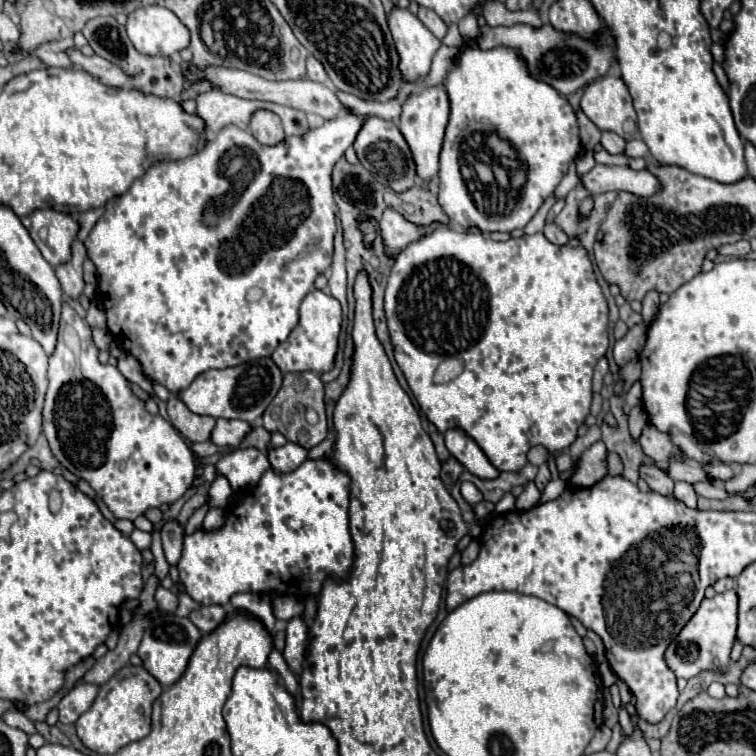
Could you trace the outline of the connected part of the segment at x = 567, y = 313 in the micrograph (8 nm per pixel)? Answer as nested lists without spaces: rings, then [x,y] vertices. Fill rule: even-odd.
[[[436,228],[430,232],[430,236],[424,236],[422,240],[410,244],[410,248],[404,248],[400,256],[396,258],[388,286],[386,286],[386,296],[384,296],[384,310],[386,310],[386,320],[388,320],[388,330],[394,346],[394,358],[400,370],[406,376],[406,382],[414,394],[414,398],[420,404],[420,410],[426,414],[426,418],[440,430],[446,432],[450,428],[462,428],[468,436],[476,440],[476,444],[484,450],[488,460],[498,468],[498,470],[520,470],[522,466],[528,464],[526,452],[542,444],[550,452],[562,452],[566,450],[574,440],[578,428],[584,424],[584,418],[590,414],[590,400],[592,400],[592,370],[596,362],[606,354],[608,350],[608,306],[606,298],[602,294],[600,284],[596,282],[594,268],[588,256],[588,250],[580,246],[578,238],[570,238],[566,246],[556,246],[552,244],[542,232],[532,234],[532,236],[520,236],[520,238],[510,238],[506,242],[494,242],[490,238],[482,238],[480,234],[472,232],[456,232],[452,228]],[[446,358],[464,358],[466,368],[464,372],[454,378],[448,384],[434,384],[434,372],[440,362]]]

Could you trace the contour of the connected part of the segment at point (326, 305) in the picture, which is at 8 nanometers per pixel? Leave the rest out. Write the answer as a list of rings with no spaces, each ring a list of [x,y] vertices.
[[[312,290],[300,306],[300,324],[298,330],[292,330],[290,336],[278,344],[278,348],[272,354],[272,360],[282,368],[282,372],[302,372],[310,370],[316,374],[324,374],[334,368],[334,358],[338,352],[338,336],[342,326],[342,308],[340,302],[324,294],[322,290]]]

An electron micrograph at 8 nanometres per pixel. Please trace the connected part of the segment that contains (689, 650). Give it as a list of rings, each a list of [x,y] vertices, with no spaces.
[[[734,590],[704,598],[696,614],[686,622],[680,634],[670,642],[664,652],[668,668],[678,678],[692,678],[702,670],[724,670],[730,662],[730,650],[738,628],[738,596]]]

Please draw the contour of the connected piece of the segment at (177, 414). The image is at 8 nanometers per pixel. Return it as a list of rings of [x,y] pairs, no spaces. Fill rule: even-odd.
[[[178,396],[168,398],[168,416],[172,426],[190,442],[206,442],[216,424],[212,416],[200,416],[186,408],[186,404]]]

